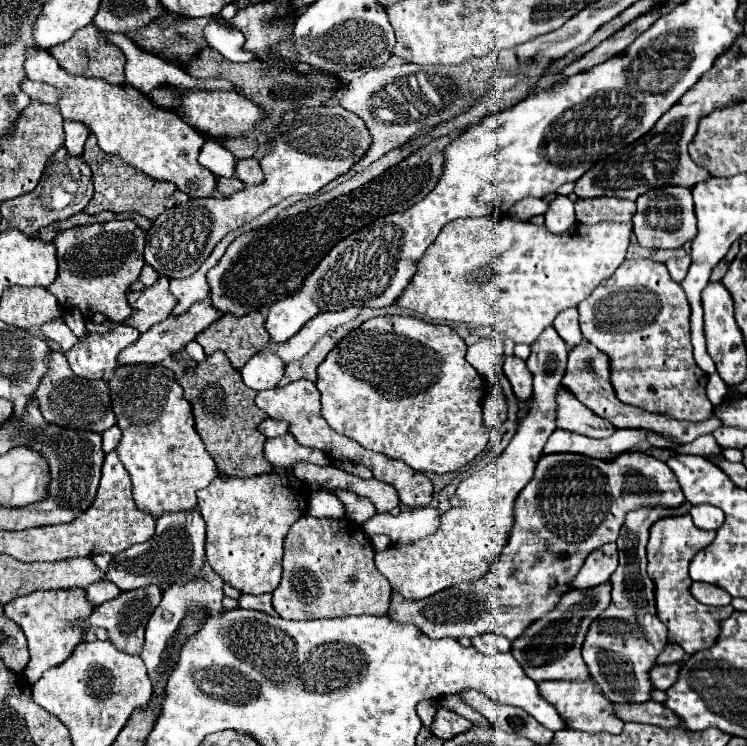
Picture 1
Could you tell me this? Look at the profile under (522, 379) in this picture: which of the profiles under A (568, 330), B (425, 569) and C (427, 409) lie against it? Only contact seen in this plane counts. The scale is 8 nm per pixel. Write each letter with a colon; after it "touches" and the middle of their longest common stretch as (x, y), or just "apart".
A: apart
B: touches (531, 375)
C: apart

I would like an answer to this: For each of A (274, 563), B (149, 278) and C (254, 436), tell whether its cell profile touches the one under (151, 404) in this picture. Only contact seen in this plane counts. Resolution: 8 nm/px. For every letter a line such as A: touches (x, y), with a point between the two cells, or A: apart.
A: touches (203, 488)
B: apart
C: touches (195, 428)

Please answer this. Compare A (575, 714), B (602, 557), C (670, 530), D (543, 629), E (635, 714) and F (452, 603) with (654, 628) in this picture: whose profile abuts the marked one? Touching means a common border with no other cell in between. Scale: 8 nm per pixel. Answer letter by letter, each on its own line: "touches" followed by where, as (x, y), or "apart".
A: touches (600, 691)
B: touches (618, 555)
C: touches (654, 595)
D: touches (585, 638)
E: touches (631, 702)
F: touches (635, 510)

